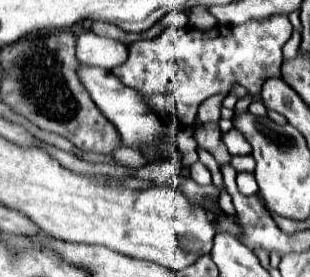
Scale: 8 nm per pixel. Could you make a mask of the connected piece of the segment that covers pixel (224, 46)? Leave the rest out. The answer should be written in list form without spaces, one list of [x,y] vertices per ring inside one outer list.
[[[274,16],[268,22],[246,22],[242,26],[214,26],[212,30],[166,28],[152,40],[138,40],[128,46],[128,60],[112,70],[116,78],[136,88],[150,108],[178,126],[192,126],[204,100],[216,94],[230,94],[236,84],[244,86],[254,98],[260,96],[264,80],[280,76],[282,46],[292,34],[286,16]]]

